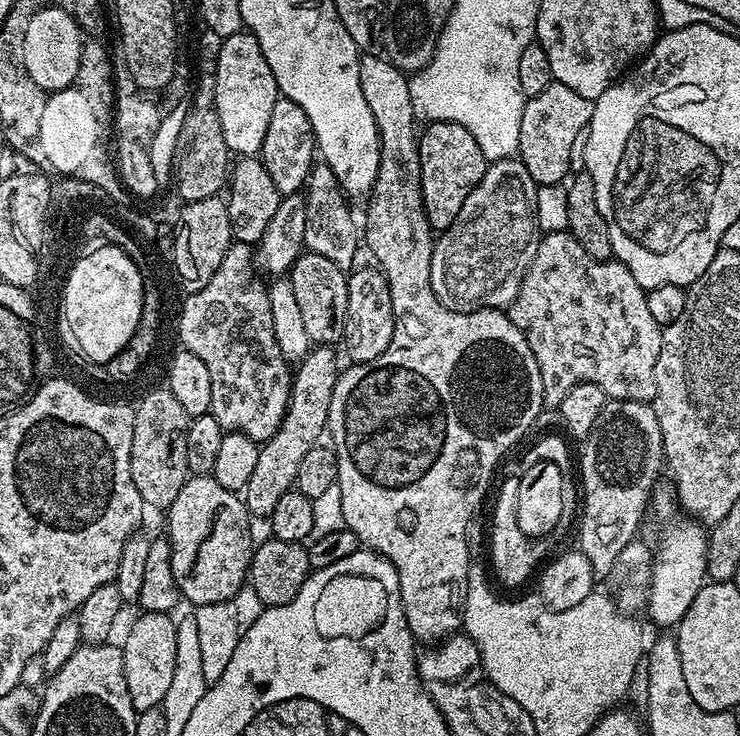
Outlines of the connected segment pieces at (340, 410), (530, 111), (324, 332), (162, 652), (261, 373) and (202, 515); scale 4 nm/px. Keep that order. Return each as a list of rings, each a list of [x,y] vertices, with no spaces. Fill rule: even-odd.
[[[364,54],[360,58],[360,77],[362,78],[362,94],[366,94],[366,106],[370,106],[370,114],[376,119],[376,131],[380,134],[380,165],[378,178],[374,182],[368,204],[368,225],[363,225],[362,240],[370,251],[376,255],[375,263],[378,265],[390,286],[390,298],[394,302],[394,334],[390,346],[365,364],[349,363],[339,373],[334,382],[334,392],[330,399],[330,408],[327,424],[327,435],[332,435],[331,447],[336,453],[336,483],[339,484],[342,494],[342,518],[344,528],[352,531],[359,543],[365,549],[377,552],[396,567],[398,586],[400,587],[400,601],[404,607],[404,617],[408,629],[412,632],[413,641],[432,646],[445,638],[459,633],[464,619],[464,599],[468,593],[468,523],[472,515],[480,508],[484,495],[488,492],[488,483],[500,464],[500,459],[527,434],[532,428],[532,423],[540,416],[540,407],[544,404],[544,376],[542,367],[536,361],[524,332],[511,321],[507,311],[498,308],[479,308],[476,312],[455,312],[436,301],[434,290],[430,286],[430,262],[432,261],[432,245],[434,233],[428,224],[422,202],[420,189],[420,146],[418,143],[418,117],[412,99],[410,98],[410,80],[405,73],[400,72],[392,65],[391,60],[383,55]]]
[[[555,82],[525,103],[518,159],[524,163],[526,170],[530,170],[530,178],[534,178],[536,185],[564,184],[569,179],[574,168],[574,138],[585,135],[593,114],[593,101],[574,94],[570,86]]]
[[[304,250],[292,263],[290,279],[309,341],[316,346],[339,345],[344,338],[346,298],[348,297],[348,276],[345,269],[316,252]]]
[[[144,612],[133,622],[128,637],[125,638],[124,644],[122,643],[124,677],[137,713],[151,712],[159,709],[164,703],[175,668],[176,625],[177,621],[169,613]]]
[[[234,242],[228,247],[226,258],[222,258],[222,266],[218,266],[216,273],[207,282],[210,296],[202,296],[202,312],[208,312],[208,318],[202,320],[202,326],[194,326],[194,354],[202,358],[206,370],[210,370],[210,415],[218,422],[218,426],[225,432],[240,432],[251,440],[265,442],[271,439],[283,422],[288,409],[293,373],[276,341],[268,288],[260,285],[255,275],[253,249],[249,245]]]
[[[211,474],[206,476],[189,475],[178,498],[166,509],[168,516],[168,533],[166,539],[172,547],[172,569],[181,597],[189,600],[192,606],[220,603],[230,599],[240,588],[245,587],[248,566],[252,562],[254,545],[250,538],[248,519],[250,513],[244,500],[226,486],[218,486]]]

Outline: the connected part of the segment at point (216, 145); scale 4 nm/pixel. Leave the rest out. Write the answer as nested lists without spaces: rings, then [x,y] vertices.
[[[193,103],[178,138],[174,175],[180,181],[185,202],[193,204],[211,196],[220,196],[230,180],[230,153],[222,138],[222,122],[211,103]]]

